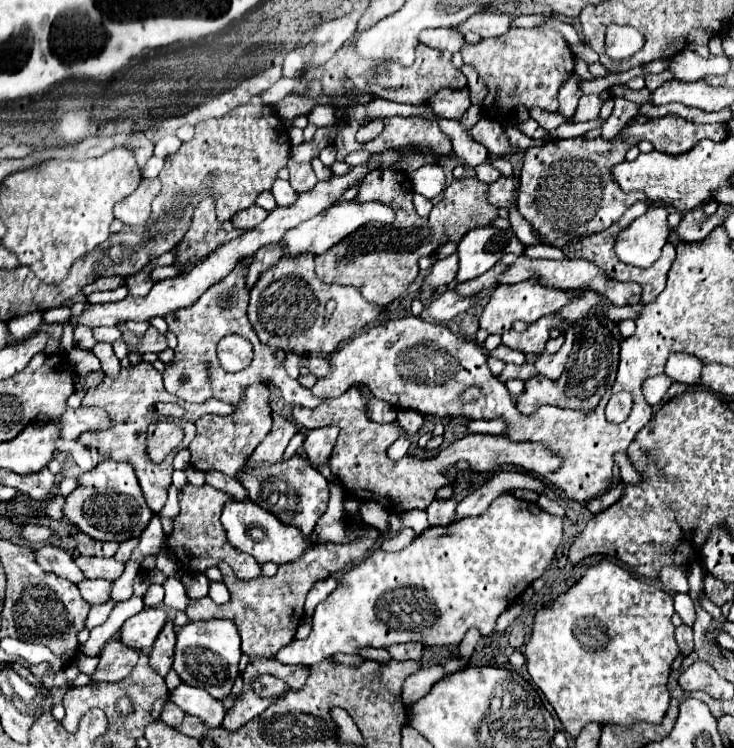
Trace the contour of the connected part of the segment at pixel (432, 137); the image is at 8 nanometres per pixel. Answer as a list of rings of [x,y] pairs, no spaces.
[[[389,117],[383,121],[383,133],[365,143],[365,151],[379,153],[385,149],[403,149],[411,145],[429,147],[441,155],[447,155],[451,151],[451,139],[439,129],[437,121],[425,117]]]

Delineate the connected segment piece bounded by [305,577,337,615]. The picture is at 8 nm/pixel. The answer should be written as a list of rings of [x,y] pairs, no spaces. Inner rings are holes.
[[[329,577],[329,579],[325,579],[325,581],[317,581],[317,583],[311,587],[309,595],[307,595],[307,601],[305,601],[305,613],[311,615],[313,609],[315,609],[315,605],[321,603],[321,601],[323,601],[335,587],[337,587],[337,579],[335,579],[335,577]]]

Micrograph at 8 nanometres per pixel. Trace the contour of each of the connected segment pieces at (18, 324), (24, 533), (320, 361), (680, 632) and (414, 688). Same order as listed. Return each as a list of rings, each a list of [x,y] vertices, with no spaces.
[[[27,313],[23,317],[17,317],[13,321],[7,323],[9,331],[19,337],[19,339],[29,339],[33,335],[33,331],[37,331],[39,323],[41,323],[41,315],[43,313]]]
[[[25,525],[19,535],[29,541],[29,543],[43,543],[51,537],[51,531],[47,527],[39,527],[39,525]]]
[[[311,355],[309,361],[307,361],[307,369],[313,373],[313,375],[319,375],[323,377],[325,373],[329,373],[329,363],[325,357],[317,357],[317,355]]]
[[[685,625],[677,627],[675,629],[675,639],[677,639],[681,655],[689,655],[693,651],[693,629],[691,627],[685,627]]]
[[[431,665],[427,669],[419,669],[417,673],[413,673],[413,677],[409,677],[403,685],[403,693],[401,693],[403,705],[409,707],[411,703],[425,697],[429,693],[429,687],[433,687],[433,683],[443,675],[445,675],[443,665]]]

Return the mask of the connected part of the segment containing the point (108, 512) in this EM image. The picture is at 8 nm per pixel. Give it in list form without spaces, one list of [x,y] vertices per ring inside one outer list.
[[[105,459],[91,471],[83,473],[77,479],[75,491],[65,497],[63,505],[65,519],[75,525],[81,533],[89,535],[97,541],[127,541],[131,537],[139,537],[153,517],[151,509],[147,509],[143,491],[139,487],[133,465],[127,461]]]

